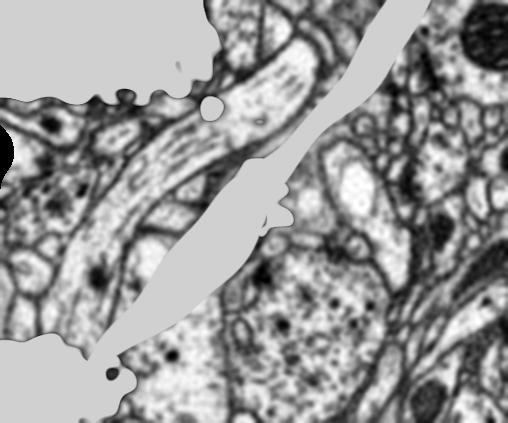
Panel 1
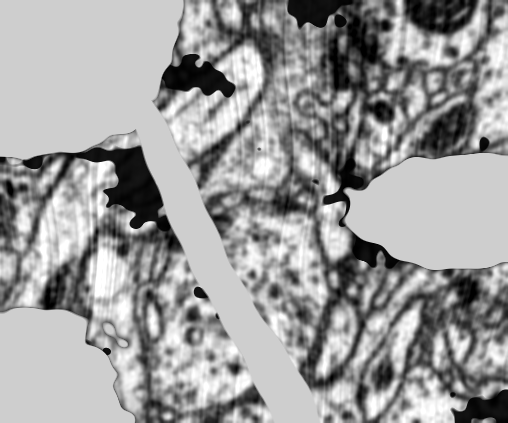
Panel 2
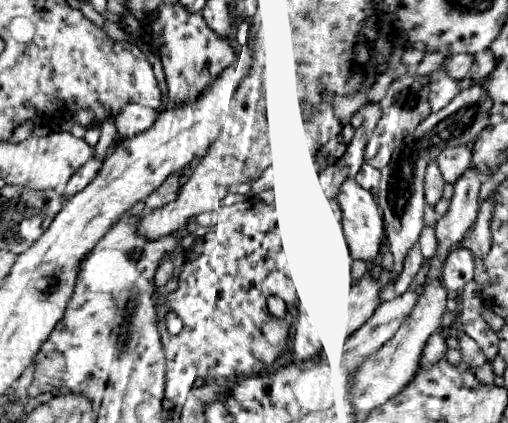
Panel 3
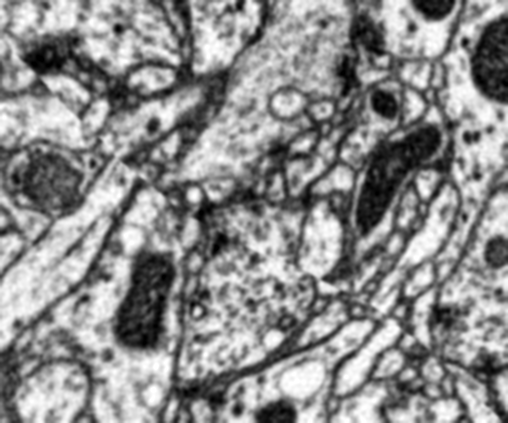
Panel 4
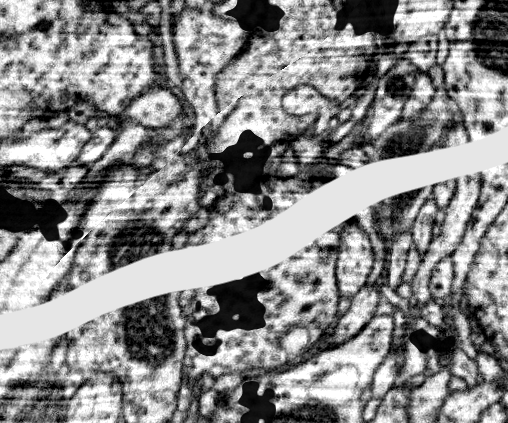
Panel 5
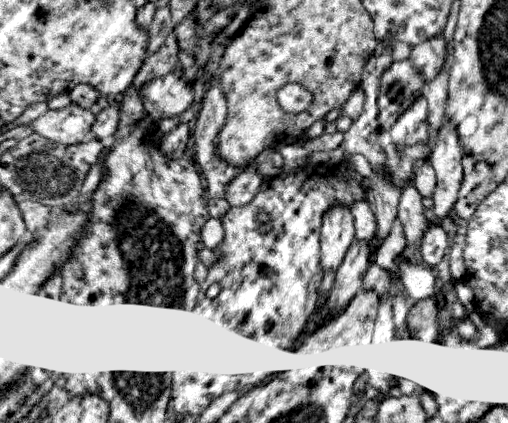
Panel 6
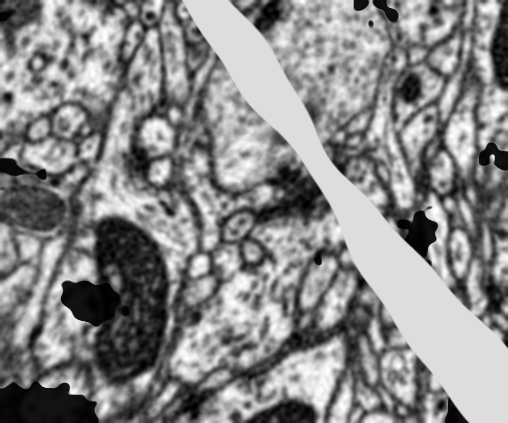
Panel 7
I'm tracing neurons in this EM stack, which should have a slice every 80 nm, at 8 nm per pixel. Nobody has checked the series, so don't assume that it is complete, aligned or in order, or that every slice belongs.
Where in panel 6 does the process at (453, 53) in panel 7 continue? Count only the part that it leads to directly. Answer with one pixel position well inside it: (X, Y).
(429, 57)

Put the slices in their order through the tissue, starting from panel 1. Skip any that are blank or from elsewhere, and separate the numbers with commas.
1, 2, 3, 4, 5, 6, 7

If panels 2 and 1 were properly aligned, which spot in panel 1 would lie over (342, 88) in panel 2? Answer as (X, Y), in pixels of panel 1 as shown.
(404, 116)

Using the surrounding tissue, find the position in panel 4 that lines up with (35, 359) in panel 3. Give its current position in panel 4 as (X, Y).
(39, 328)

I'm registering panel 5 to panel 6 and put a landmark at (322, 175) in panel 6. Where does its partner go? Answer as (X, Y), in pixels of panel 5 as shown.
(321, 174)

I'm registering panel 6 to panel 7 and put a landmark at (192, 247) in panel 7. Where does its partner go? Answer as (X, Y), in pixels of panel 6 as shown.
(205, 216)

